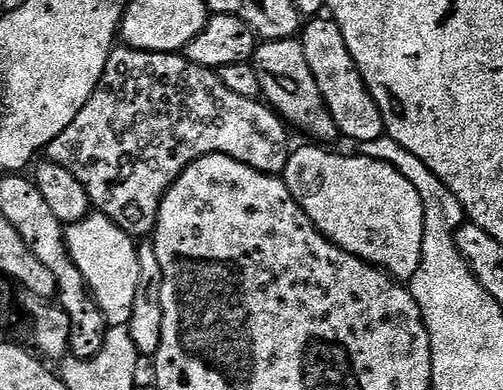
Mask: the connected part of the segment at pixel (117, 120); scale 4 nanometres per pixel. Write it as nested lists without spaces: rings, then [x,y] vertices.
[[[116,47],[113,48],[111,55],[108,57],[108,62],[98,87],[92,92],[90,99],[82,107],[82,111],[78,111],[74,123],[70,123],[70,127],[66,127],[66,131],[62,131],[62,135],[58,135],[58,139],[54,139],[48,144],[46,157],[47,160],[54,162],[55,165],[65,165],[76,176],[78,183],[82,183],[82,187],[86,187],[97,214],[104,214],[109,217],[133,239],[144,239],[140,237],[146,236],[147,233],[149,236],[155,230],[156,220],[160,214],[160,205],[163,203],[164,198],[168,196],[173,185],[176,184],[177,179],[182,175],[182,171],[186,171],[186,167],[190,167],[195,161],[202,159],[206,155],[221,153],[227,157],[238,159],[255,169],[261,169],[264,173],[283,174],[290,152],[287,132],[289,133],[289,130],[286,128],[285,122],[275,109],[269,107],[263,100],[234,95],[234,91],[230,91],[230,87],[226,87],[226,83],[222,83],[219,72],[215,69],[207,69],[201,65],[195,65],[195,63],[180,53],[147,53],[141,49]]]

